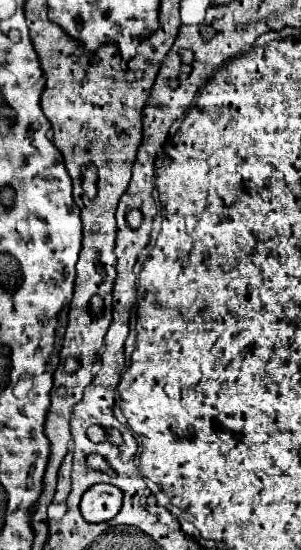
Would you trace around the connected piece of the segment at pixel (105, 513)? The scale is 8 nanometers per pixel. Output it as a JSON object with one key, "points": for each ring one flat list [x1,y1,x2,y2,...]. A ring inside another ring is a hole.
{"points":[[109,483,93,485,81,499,81,515,91,523,111,521,123,503,123,491]]}

